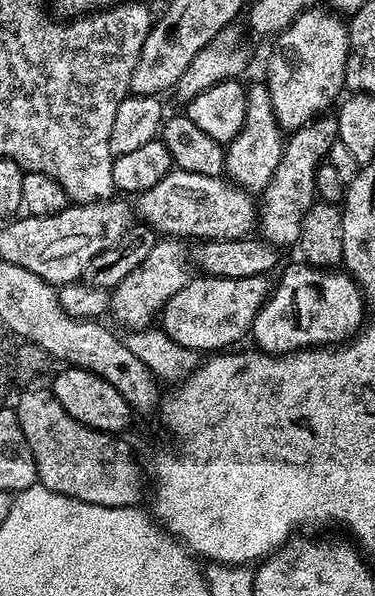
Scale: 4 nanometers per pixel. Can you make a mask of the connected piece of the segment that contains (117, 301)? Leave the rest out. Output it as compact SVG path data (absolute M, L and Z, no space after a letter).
M162 237L157 240L157 242L152 245L152 251L148 253L144 261L140 262L140 265L128 273L126 277L117 287L113 288L112 294L110 296L110 309L109 314L114 315L114 319L118 323L123 323L123 328L129 329L131 331L144 331L151 326L150 323L159 318L162 307L170 298L173 297L177 291L184 289L184 285L188 285L192 278L192 272L190 272L190 267L192 271L192 255L186 252L187 245L181 238L169 238Z

